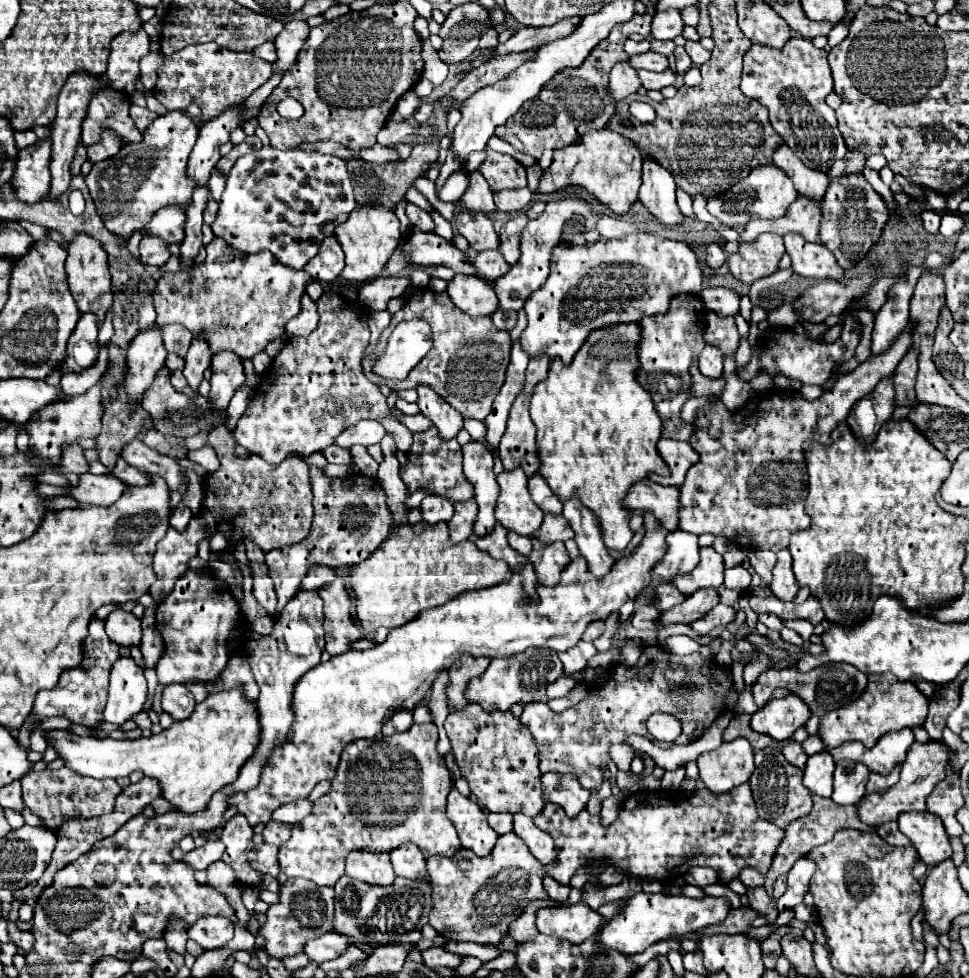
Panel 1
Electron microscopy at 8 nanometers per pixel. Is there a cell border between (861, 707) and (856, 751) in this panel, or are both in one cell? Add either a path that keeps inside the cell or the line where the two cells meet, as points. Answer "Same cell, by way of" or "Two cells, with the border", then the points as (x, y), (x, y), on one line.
Two cells, with the border (828, 750), (838, 747), (841, 743), (854, 742), (854, 740), (863, 743), (865, 747), (871, 748), (877, 744), (877, 741), (883, 735), (911, 728)

